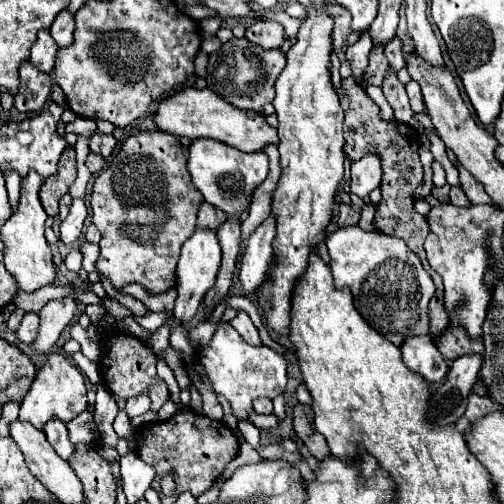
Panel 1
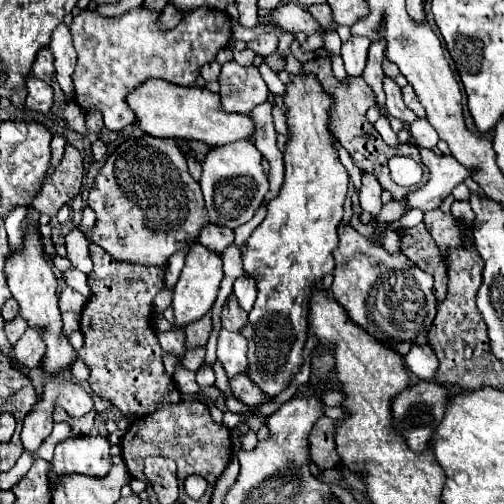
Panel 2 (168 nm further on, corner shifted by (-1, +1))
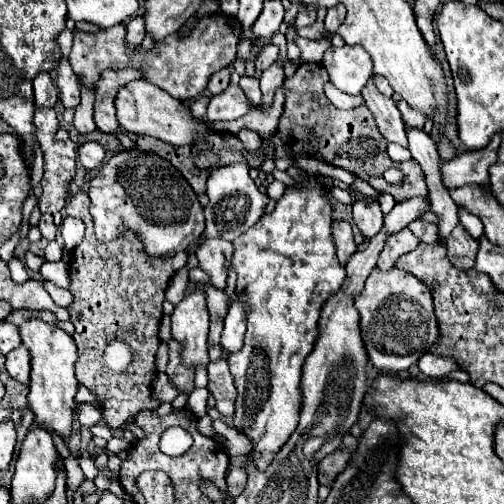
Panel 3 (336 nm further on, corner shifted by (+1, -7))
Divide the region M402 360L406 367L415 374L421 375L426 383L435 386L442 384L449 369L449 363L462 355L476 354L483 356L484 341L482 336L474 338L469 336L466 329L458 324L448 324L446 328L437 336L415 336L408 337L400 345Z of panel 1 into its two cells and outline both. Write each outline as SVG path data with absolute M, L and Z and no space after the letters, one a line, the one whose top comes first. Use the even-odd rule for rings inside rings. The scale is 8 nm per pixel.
M448 324L439 335L433 337L433 343L448 363L462 355L476 354L483 356L484 341L482 336L469 336L466 329L458 324Z
M432 336L408 337L400 345L400 351L406 367L421 375L427 384L435 386L445 380L449 363L439 353Z

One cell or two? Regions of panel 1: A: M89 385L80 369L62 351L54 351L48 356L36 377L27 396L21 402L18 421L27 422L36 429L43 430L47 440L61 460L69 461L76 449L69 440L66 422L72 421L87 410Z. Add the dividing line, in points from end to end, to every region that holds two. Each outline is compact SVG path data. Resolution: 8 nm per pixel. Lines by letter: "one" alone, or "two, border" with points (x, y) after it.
A: two, border (65, 422), (52, 418), (42, 429)

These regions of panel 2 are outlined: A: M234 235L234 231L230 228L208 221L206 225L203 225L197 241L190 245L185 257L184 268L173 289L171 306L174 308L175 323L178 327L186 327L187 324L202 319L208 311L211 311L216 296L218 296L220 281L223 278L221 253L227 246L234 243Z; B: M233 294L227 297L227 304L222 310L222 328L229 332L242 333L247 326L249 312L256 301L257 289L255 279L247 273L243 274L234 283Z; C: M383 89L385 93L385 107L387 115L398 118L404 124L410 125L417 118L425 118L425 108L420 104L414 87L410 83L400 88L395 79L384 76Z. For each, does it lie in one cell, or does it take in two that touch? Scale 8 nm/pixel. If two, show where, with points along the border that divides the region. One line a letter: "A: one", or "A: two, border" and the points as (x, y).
A: two, border (196, 241), (208, 248), (220, 253)
B: two, border (232, 295), (238, 304), (248, 313)
C: two, border (401, 88), (403, 103), (417, 117)

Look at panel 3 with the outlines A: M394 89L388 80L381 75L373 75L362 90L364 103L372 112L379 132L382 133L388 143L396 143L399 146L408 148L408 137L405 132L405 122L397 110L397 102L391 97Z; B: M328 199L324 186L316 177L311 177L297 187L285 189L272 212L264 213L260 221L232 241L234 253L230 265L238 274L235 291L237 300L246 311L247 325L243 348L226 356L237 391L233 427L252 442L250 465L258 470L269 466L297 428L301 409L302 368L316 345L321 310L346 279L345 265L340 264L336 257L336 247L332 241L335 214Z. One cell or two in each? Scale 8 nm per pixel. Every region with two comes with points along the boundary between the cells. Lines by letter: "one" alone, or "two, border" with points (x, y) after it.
A: two, border (371, 79), (381, 93), (390, 97)
B: one

